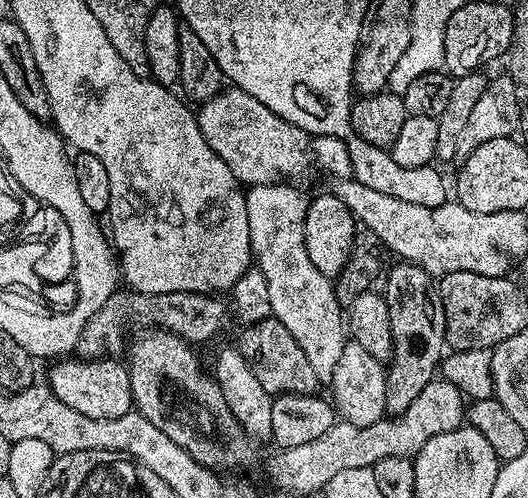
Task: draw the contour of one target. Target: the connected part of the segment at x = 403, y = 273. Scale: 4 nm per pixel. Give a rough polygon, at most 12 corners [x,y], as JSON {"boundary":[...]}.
{"boundary":[[399,262],[385,276],[393,350],[388,417],[436,379],[447,343],[436,281]]}

